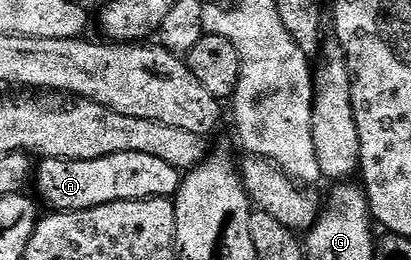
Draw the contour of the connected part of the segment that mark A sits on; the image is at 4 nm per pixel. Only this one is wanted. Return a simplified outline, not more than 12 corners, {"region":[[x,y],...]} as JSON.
{"region":[[146,153],[43,159],[34,194],[55,213],[174,196],[181,173]]}

